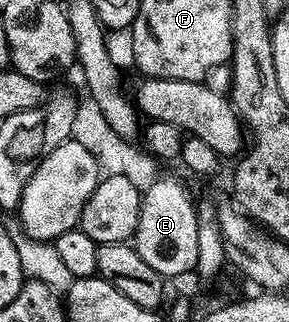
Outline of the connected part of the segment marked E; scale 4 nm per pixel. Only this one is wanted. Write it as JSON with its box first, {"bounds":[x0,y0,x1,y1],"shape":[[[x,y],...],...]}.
{"bounds":[132,176,197,280],"shape":[[[158,176],[147,191],[142,192],[140,220],[132,239],[140,257],[163,279],[171,280],[177,274],[186,274],[197,264],[197,212],[196,202],[190,199],[186,186],[178,178]]]}

